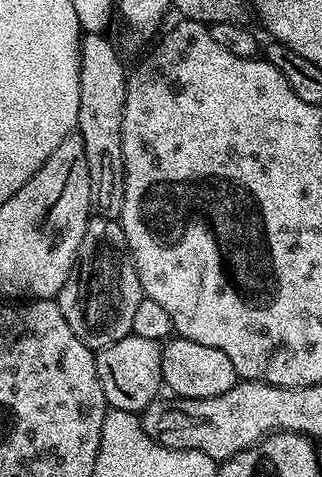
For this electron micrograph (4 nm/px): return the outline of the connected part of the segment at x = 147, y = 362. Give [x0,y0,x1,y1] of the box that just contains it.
[95,334,164,413]

